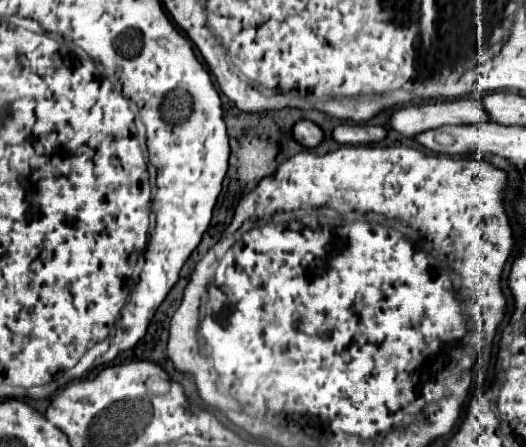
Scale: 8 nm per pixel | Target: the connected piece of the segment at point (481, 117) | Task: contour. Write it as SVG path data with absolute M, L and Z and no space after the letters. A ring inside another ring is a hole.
M477 99L433 101L423 105L407 105L391 115L391 127L405 137L415 137L421 131L431 131L443 125L483 125L489 113Z

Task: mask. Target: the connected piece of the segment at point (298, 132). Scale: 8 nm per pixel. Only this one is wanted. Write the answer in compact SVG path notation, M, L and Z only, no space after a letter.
M299 121L293 127L293 137L303 147L311 149L311 147L317 147L323 141L323 131L315 123L311 123L311 121Z

